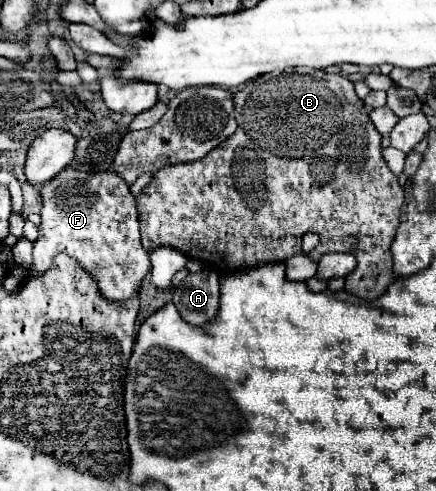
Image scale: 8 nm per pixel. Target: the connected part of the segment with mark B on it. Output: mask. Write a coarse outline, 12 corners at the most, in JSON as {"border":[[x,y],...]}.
{"border":[[265,73],[237,131],[137,199],[219,275],[355,253],[395,281],[405,191],[353,83]]}

